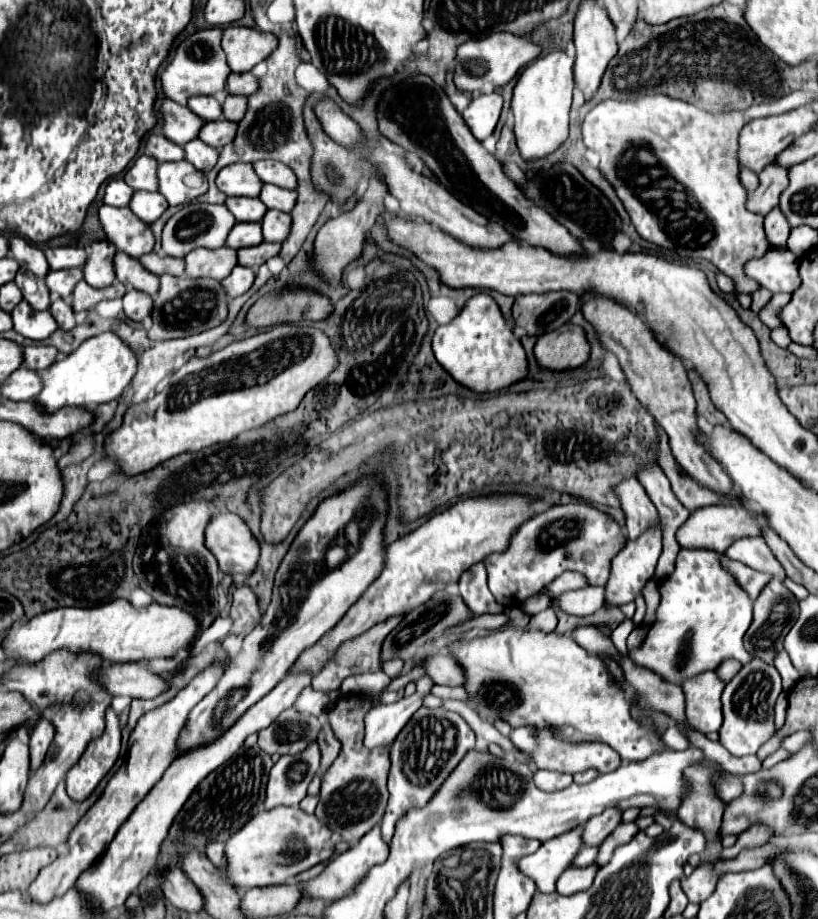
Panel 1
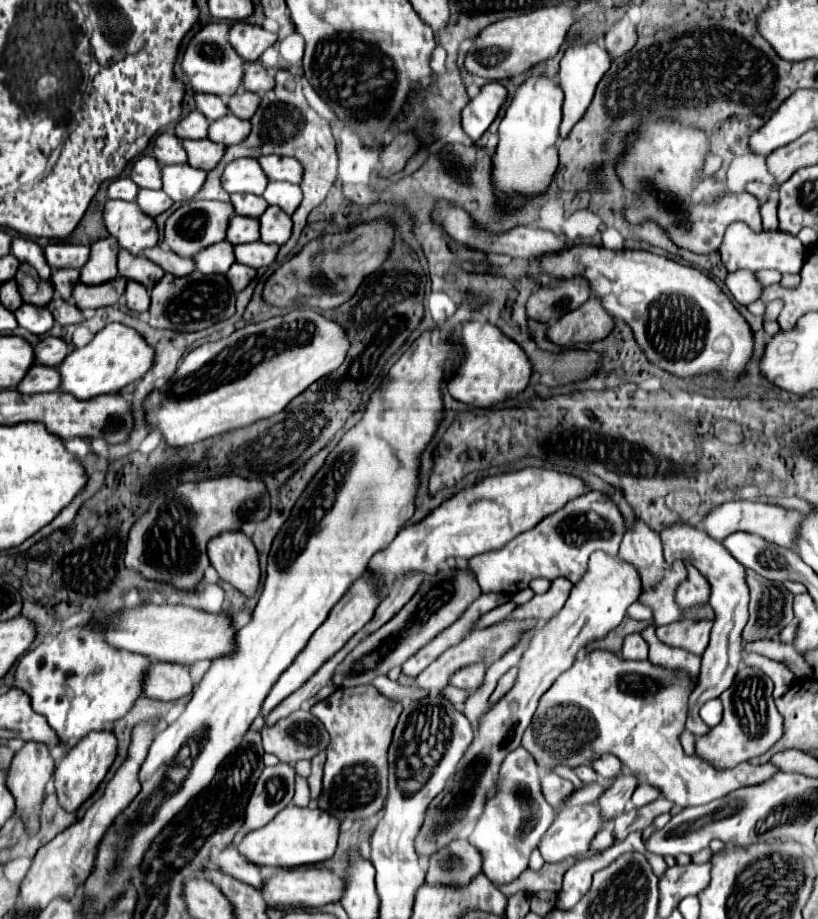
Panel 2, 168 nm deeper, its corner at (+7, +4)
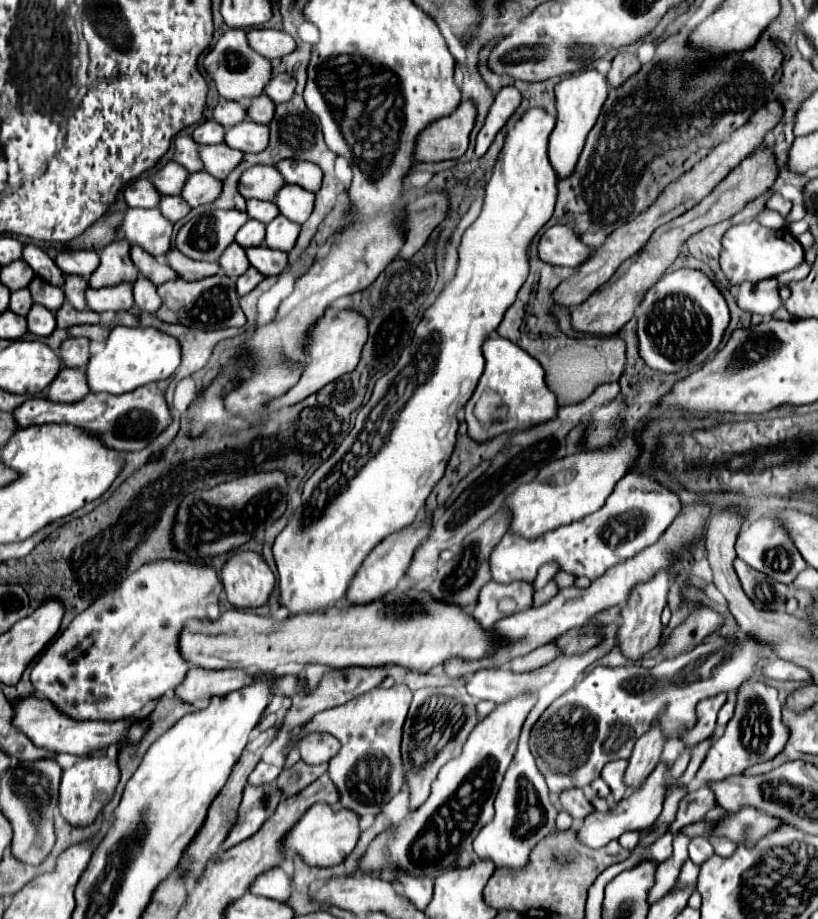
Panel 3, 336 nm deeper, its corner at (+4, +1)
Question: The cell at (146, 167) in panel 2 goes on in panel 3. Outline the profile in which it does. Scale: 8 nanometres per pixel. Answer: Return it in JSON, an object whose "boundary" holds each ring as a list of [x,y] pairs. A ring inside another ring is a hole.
{"boundary":[[[167,162],[157,172],[153,172],[151,182],[159,194],[179,194],[187,176],[189,172],[183,166],[179,166],[177,162]]]}

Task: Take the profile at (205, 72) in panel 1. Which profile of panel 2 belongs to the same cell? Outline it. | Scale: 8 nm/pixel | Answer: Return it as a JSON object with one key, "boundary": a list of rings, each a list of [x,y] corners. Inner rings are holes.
{"boundary":[[[224,21],[210,23],[200,33],[196,33],[192,37],[192,41],[188,43],[188,47],[184,51],[182,69],[186,71],[188,81],[192,83],[192,87],[200,93],[232,97],[242,85],[242,73],[244,73],[246,61],[230,45],[228,31],[230,31],[230,25],[224,23]]]}

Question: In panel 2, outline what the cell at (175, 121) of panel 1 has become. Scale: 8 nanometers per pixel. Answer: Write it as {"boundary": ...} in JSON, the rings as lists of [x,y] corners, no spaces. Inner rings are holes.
{"boundary":[[[192,111],[176,125],[176,135],[180,139],[206,139],[208,137],[208,125],[210,123],[202,113]]]}

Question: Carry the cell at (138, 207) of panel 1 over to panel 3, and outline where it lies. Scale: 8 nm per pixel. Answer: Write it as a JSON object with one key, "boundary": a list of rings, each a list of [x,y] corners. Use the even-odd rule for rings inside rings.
{"boundary":[[[161,196],[159,198],[159,210],[167,220],[177,222],[191,210],[191,206],[185,204],[185,200],[181,200],[181,196]]]}

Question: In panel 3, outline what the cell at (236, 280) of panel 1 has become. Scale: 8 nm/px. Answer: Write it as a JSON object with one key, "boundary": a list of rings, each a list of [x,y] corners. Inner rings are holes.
{"boundary":[[[251,266],[245,274],[241,274],[241,276],[237,278],[237,292],[239,292],[239,296],[249,294],[263,278],[265,278],[265,276],[263,276],[261,272],[257,272],[257,270]]]}

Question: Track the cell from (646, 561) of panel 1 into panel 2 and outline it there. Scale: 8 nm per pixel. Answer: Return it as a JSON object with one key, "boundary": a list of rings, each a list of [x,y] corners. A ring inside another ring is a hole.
{"boundary":[[[602,551],[590,557],[588,573],[582,577],[582,581],[574,585],[570,599],[566,601],[562,611],[532,633],[530,645],[522,655],[514,687],[500,701],[490,705],[488,711],[480,717],[474,741],[460,759],[454,777],[448,781],[448,793],[436,807],[426,811],[424,823],[414,839],[414,847],[420,859],[428,859],[438,853],[438,849],[450,845],[454,839],[458,839],[462,829],[466,829],[482,815],[486,793],[494,789],[504,757],[520,747],[522,733],[530,725],[540,697],[550,689],[560,673],[572,667],[580,647],[604,639],[622,623],[622,619],[626,617],[626,609],[634,601],[638,601],[640,593],[642,589],[638,573],[632,565],[618,561],[618,557],[608,557]]]}

